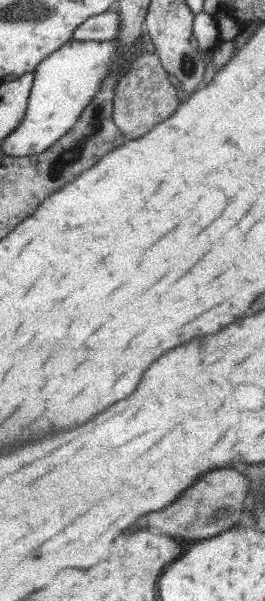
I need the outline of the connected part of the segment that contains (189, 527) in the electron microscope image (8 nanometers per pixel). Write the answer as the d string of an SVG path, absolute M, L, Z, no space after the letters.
M233 467L216 468L204 472L202 476L188 487L174 502L160 511L148 513L148 525L154 529L152 533L182 536L193 540L208 539L214 534L236 526L241 513L245 510L245 499L248 499L249 481L243 472Z

